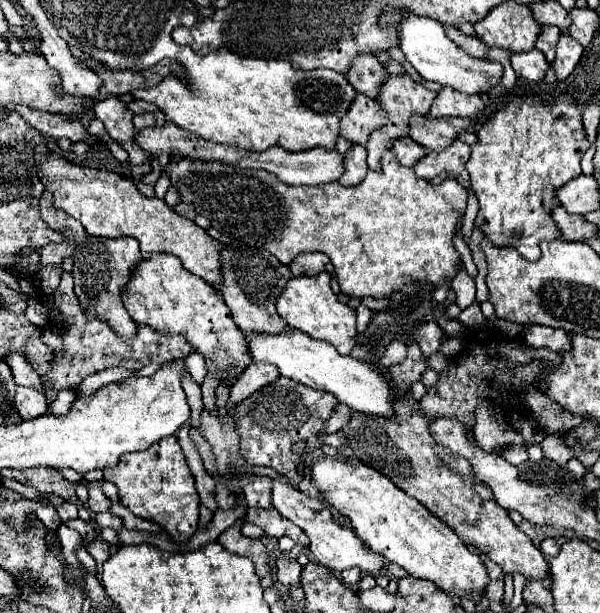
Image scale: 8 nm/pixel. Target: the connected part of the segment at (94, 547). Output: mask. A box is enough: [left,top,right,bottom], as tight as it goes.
[87,539,109,565]

